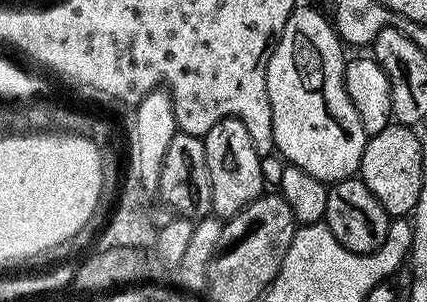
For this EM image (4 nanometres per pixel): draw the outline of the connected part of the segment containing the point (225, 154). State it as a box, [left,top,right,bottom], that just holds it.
[203,116,267,218]

